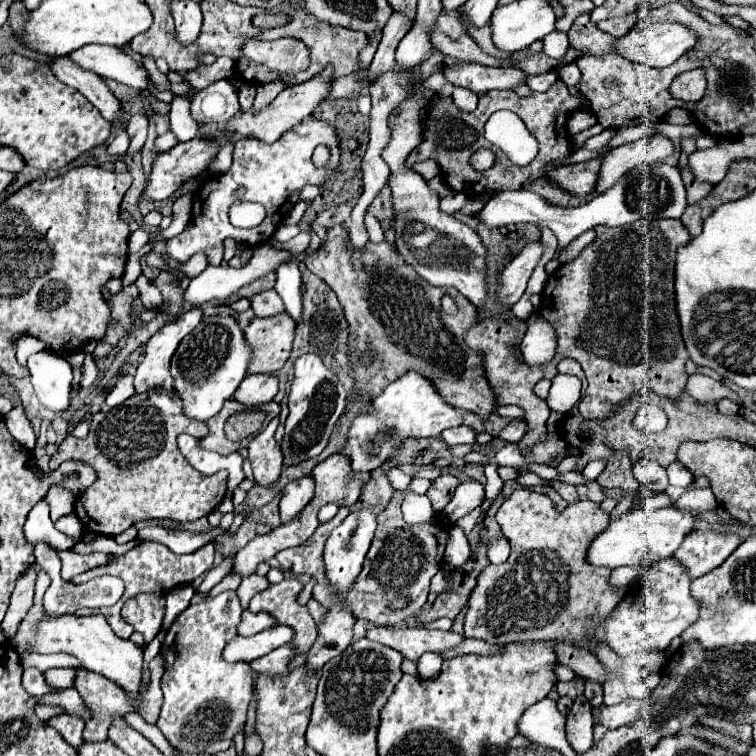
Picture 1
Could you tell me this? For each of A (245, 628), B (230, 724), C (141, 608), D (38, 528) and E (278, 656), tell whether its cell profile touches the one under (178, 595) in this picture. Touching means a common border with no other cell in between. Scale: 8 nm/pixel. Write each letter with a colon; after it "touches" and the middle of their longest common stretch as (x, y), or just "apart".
A: apart
B: touches (176, 617)
C: touches (164, 611)
D: apart
E: apart

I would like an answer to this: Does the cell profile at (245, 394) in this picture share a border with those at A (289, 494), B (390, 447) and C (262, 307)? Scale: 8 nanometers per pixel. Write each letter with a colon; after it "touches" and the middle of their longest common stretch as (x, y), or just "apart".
A: apart
B: apart
C: apart

